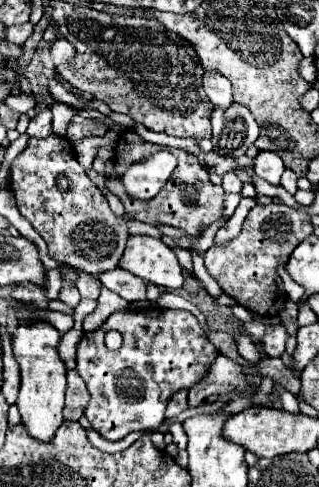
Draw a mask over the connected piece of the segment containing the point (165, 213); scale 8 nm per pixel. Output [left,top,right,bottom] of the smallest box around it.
[109,148,225,234]

